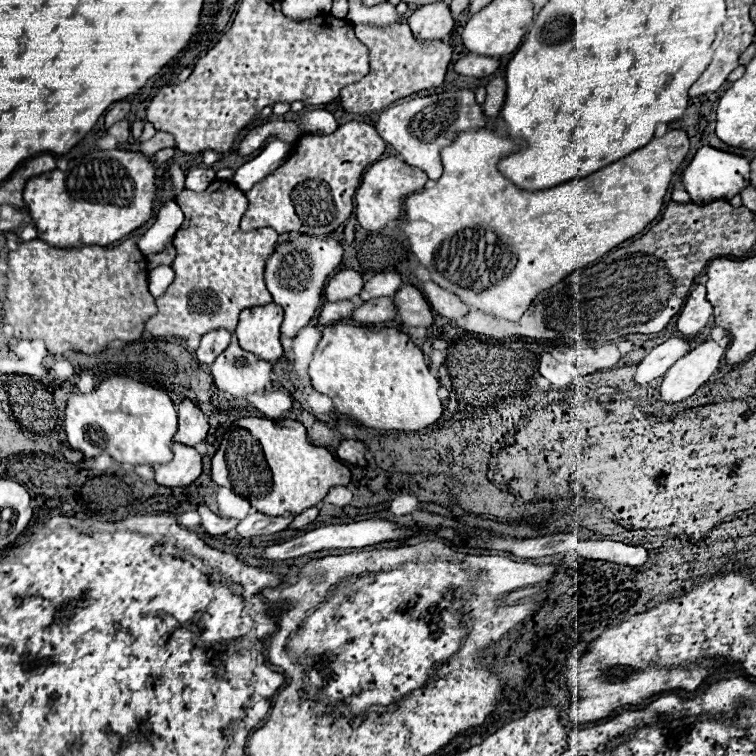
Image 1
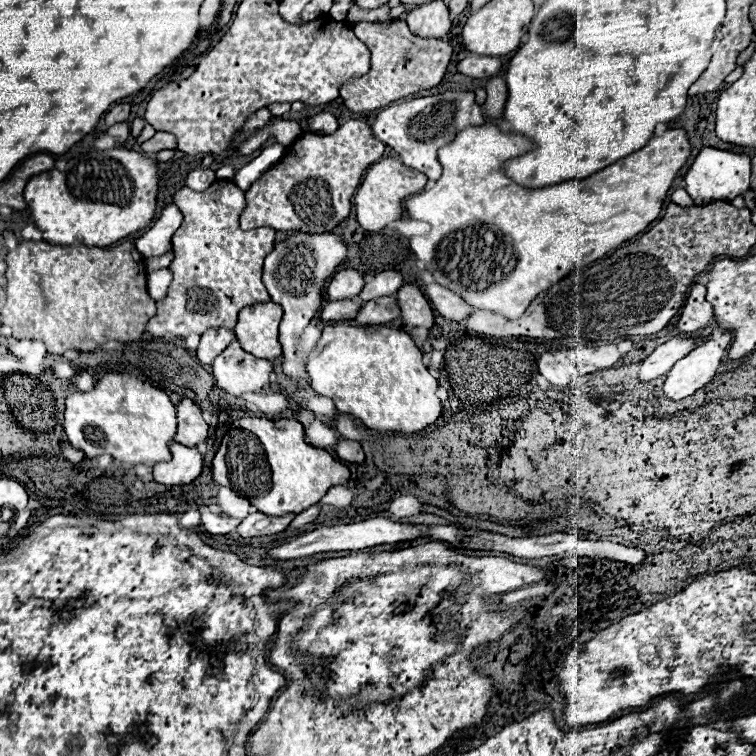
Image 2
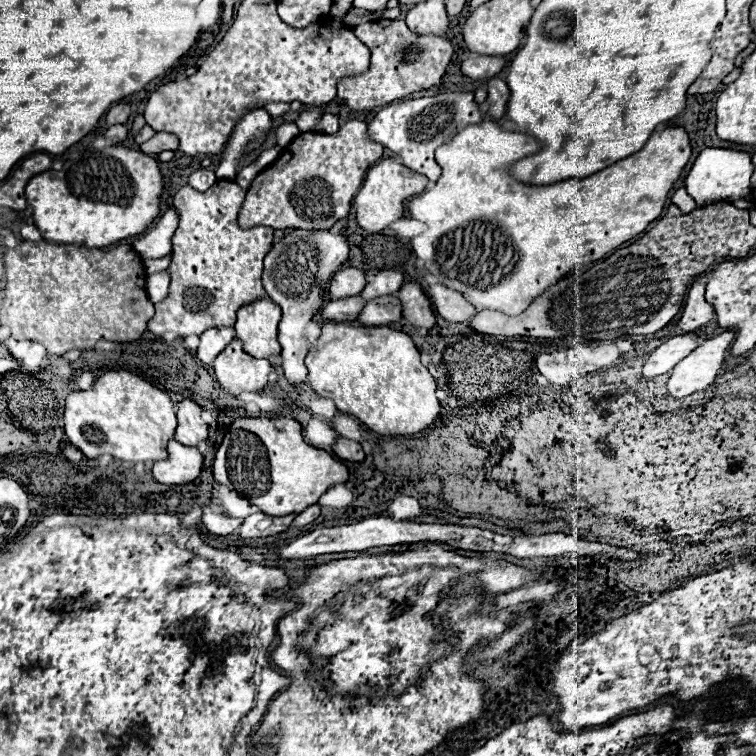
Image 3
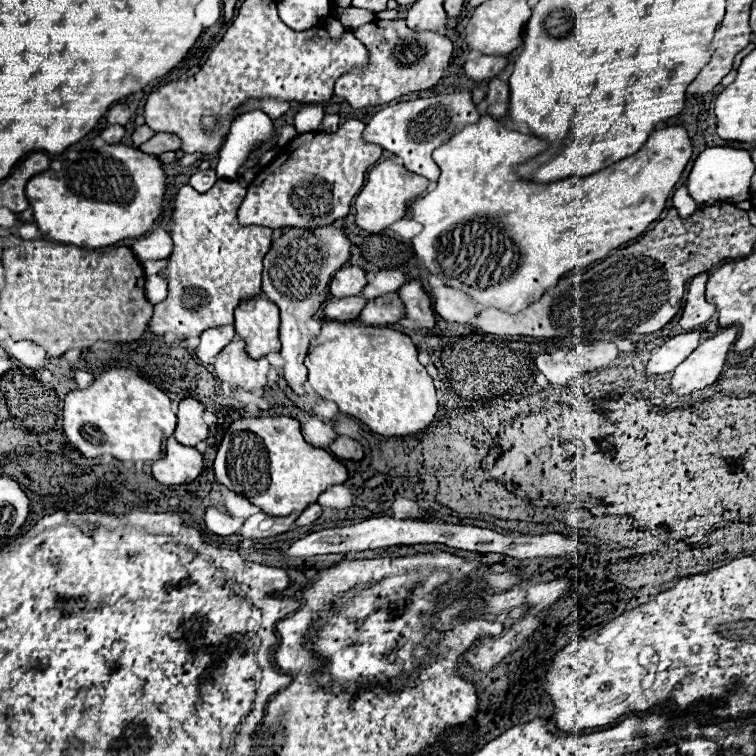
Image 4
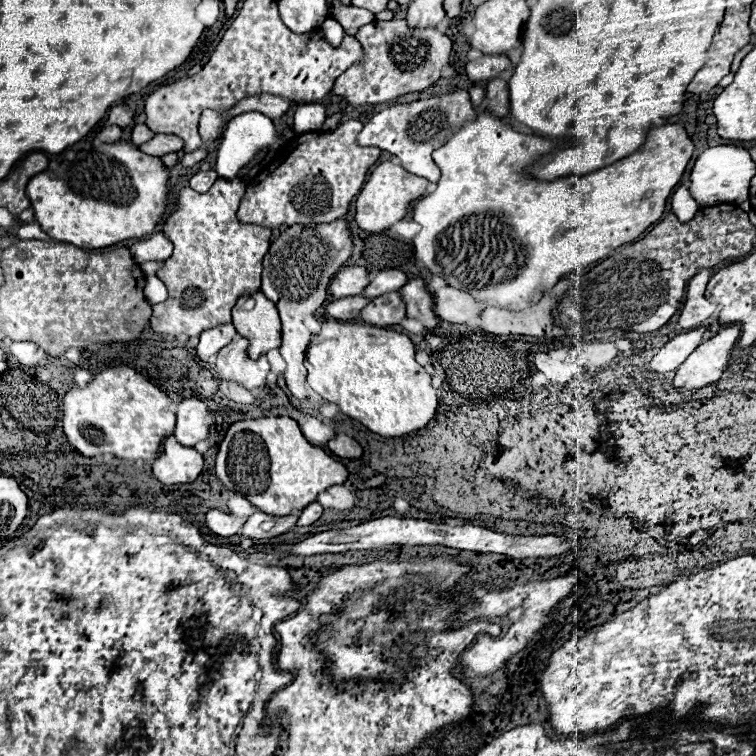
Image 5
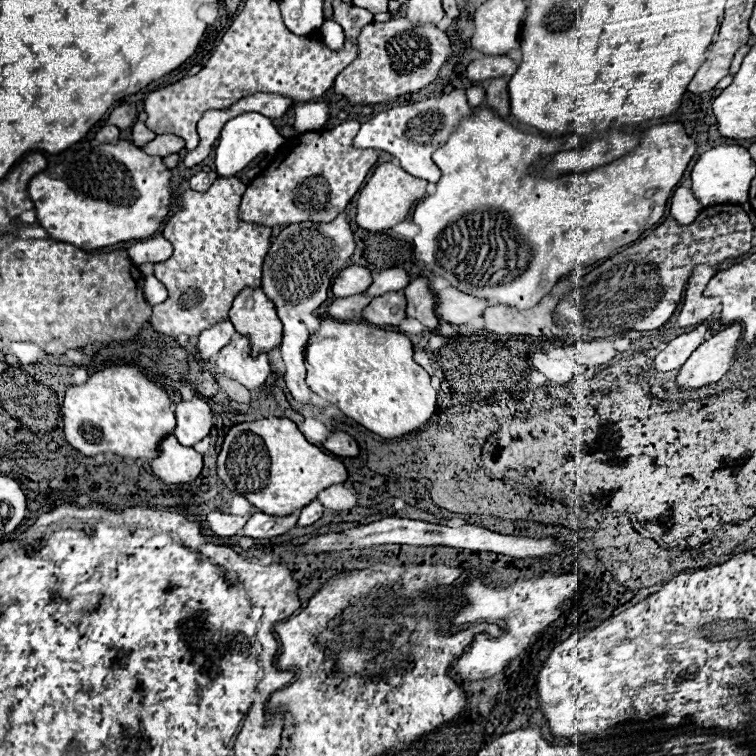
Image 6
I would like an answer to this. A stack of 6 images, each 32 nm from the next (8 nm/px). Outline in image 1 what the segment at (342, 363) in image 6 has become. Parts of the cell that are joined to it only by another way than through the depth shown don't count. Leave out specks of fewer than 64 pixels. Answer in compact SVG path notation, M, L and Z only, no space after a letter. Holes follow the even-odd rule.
M326 326L322 330L322 340L318 344L318 350L314 352L308 372L312 386L332 398L334 410L338 414L350 416L352 420L368 428L412 432L434 424L442 416L442 402L436 394L440 384L430 374L422 350L406 334L392 328L374 332L366 326Z

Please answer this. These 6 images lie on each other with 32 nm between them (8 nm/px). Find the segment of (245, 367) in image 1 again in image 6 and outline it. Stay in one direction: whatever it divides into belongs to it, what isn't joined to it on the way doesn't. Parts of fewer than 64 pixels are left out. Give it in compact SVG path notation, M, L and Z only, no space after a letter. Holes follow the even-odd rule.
M236 336L224 350L220 350L216 368L230 380L246 386L248 390L262 388L270 374L270 364L266 354L258 358L250 356L250 342L246 336Z

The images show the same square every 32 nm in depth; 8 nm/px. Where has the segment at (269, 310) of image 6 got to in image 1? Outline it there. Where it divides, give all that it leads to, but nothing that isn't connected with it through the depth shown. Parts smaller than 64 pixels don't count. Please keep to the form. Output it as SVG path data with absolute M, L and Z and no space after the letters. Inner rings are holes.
M276 304L256 306L240 314L236 336L240 348L256 354L260 360L276 362L282 358L280 344L280 324L282 308Z

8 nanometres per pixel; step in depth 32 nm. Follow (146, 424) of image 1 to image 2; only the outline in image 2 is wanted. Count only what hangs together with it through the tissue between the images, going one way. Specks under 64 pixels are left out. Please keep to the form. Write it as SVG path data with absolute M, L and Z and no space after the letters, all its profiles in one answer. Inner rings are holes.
M106 374L94 390L74 392L66 398L64 430L70 444L82 450L86 458L110 454L128 464L156 464L172 458L168 442L176 434L176 412L162 390L130 374Z

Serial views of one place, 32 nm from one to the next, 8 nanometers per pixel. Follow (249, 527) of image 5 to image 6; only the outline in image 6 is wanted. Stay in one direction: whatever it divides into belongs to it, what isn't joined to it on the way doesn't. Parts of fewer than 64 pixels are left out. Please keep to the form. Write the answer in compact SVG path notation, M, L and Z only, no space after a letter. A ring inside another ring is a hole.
M264 512L252 514L252 518L244 526L244 536L248 538L274 538L286 534L296 526L300 512L292 512L290 516L268 516Z

